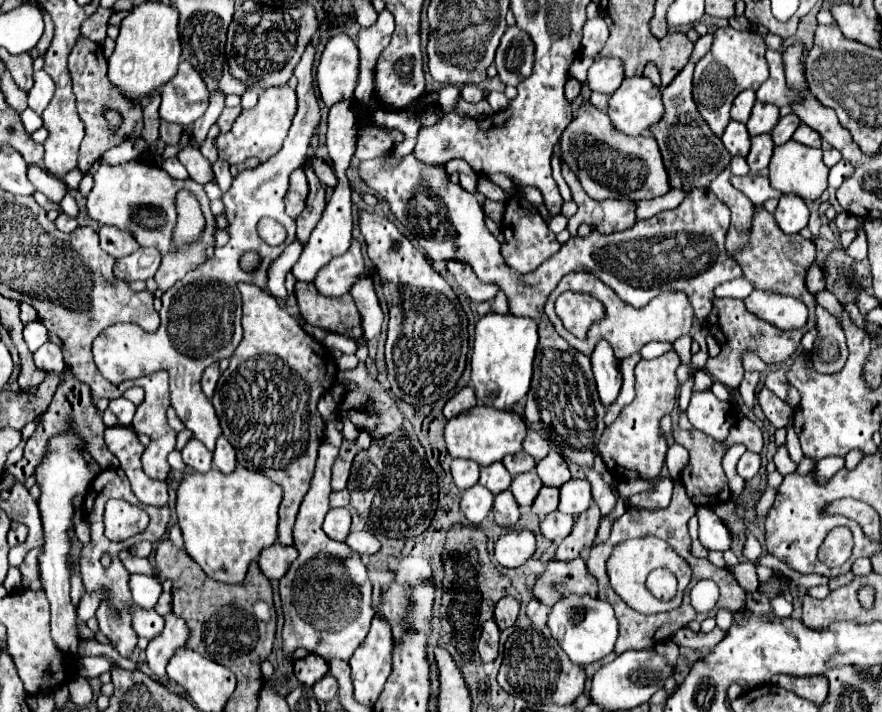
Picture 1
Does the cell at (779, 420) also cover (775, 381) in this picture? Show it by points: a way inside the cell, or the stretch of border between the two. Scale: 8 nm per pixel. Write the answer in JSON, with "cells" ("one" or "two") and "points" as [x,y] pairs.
{"cells":"two","points":[[765,387],[768,388],[768,390],[771,390],[776,396],[778,396],[778,398],[781,398],[784,402],[787,402]]}

